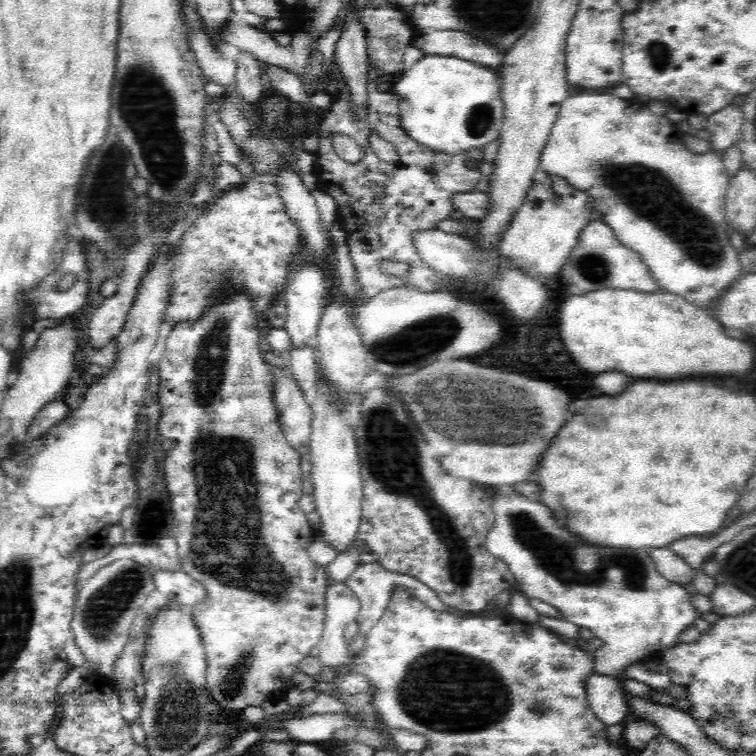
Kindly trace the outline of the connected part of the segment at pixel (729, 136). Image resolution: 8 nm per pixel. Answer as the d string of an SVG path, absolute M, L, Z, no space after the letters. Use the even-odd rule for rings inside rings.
M724 106L716 114L708 116L708 132L712 132L712 148L726 152L742 134L744 112L740 106Z

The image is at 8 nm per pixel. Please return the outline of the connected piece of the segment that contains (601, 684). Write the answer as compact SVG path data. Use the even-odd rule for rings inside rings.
M594 672L586 678L584 688L588 704L598 720L602 720L608 726L624 722L626 714L630 712L630 704L628 694L618 678L600 676Z

